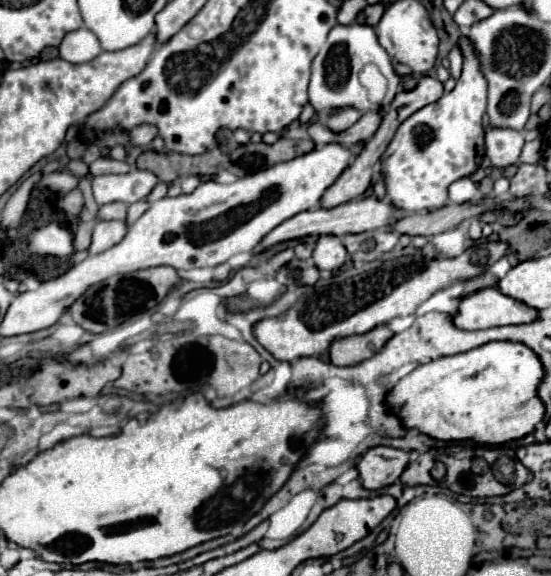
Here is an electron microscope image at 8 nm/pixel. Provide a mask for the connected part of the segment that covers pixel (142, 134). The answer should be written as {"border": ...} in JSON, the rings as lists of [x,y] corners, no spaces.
{"border":[[[142,123],[142,125],[136,125],[130,131],[130,143],[138,145],[138,147],[148,147],[156,135],[158,135],[158,127],[156,125]]]}

